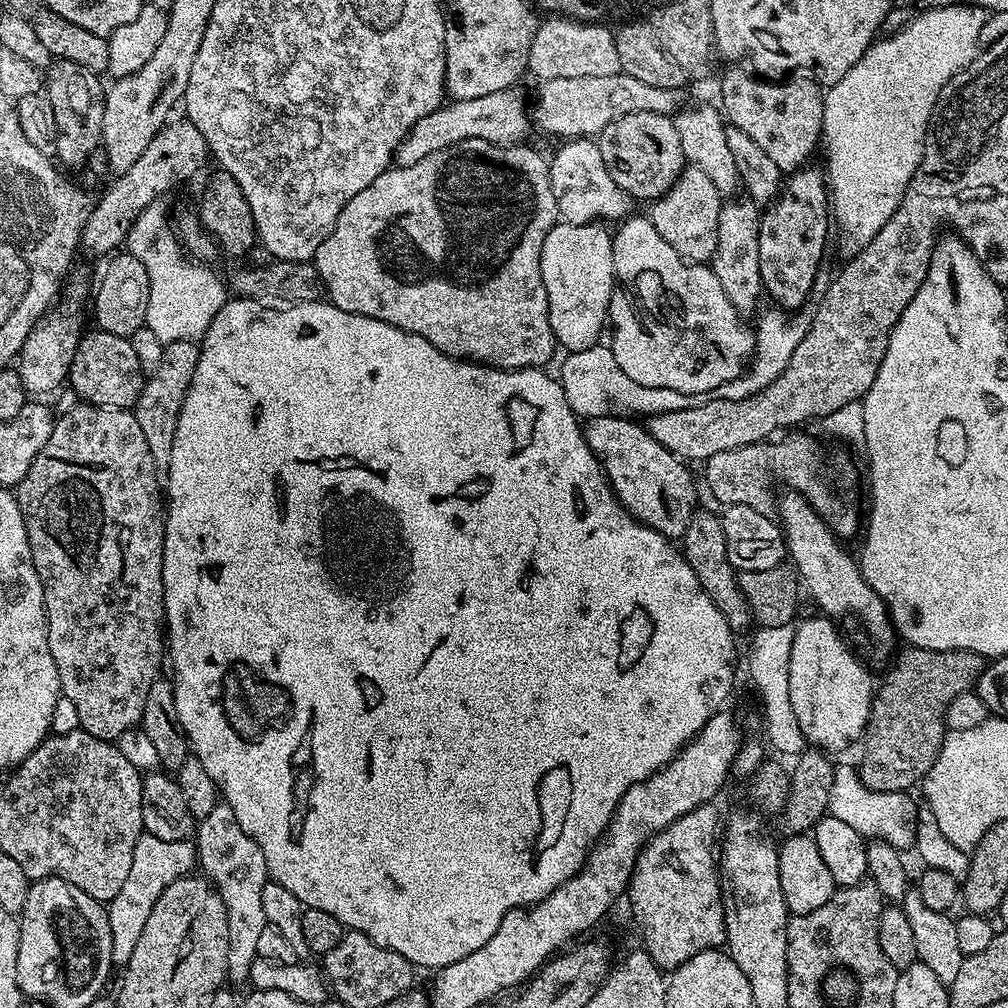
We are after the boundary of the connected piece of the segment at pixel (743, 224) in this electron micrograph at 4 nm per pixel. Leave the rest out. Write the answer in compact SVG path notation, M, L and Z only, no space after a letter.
M741 198L741 200L732 200L723 205L718 214L718 246L716 253L712 255L710 267L712 273L722 282L722 290L726 290L726 298L730 298L730 306L734 306L736 311L741 314L747 312L755 313L757 311L756 303L762 300L762 289L764 283L758 270L758 230L760 229L761 209L753 200Z

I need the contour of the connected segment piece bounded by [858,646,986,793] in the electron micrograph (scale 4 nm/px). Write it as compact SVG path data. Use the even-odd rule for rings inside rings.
M911 646L892 664L892 669L884 676L880 689L875 689L868 709L868 725L862 737L864 757L858 761L860 781L871 791L905 792L919 785L927 776L930 766L940 753L941 743L946 735L944 711L958 694L975 689L976 679L984 673L985 657L966 650L926 650Z

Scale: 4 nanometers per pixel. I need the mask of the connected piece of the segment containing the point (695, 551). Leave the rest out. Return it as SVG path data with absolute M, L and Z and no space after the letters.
M693 511L690 522L686 526L682 537L682 551L690 562L690 570L694 570L702 590L706 590L714 606L722 610L722 618L726 618L733 633L741 634L740 632L744 631L747 633L754 624L752 611L740 589L738 570L728 557L728 543L720 525L720 516L717 513L700 511Z

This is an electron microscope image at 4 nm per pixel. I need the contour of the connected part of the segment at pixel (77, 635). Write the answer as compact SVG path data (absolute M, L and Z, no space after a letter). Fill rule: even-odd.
M76 402L76 405L61 420L59 417L53 423L52 433L46 446L42 446L42 450L34 458L28 473L23 476L15 489L30 538L32 561L42 582L44 609L48 619L50 654L54 658L54 666L58 666L60 691L63 696L74 702L80 719L79 727L83 731L94 734L94 738L113 742L139 725L142 710L146 706L146 693L150 690L150 682L154 682L161 675L160 659L163 661L166 656L166 636L162 631L162 621L164 620L162 562L164 561L164 517L166 512L162 507L162 480L161 477L159 480L156 475L158 475L158 469L150 454L150 446L146 446L142 426L138 426L135 411Z

